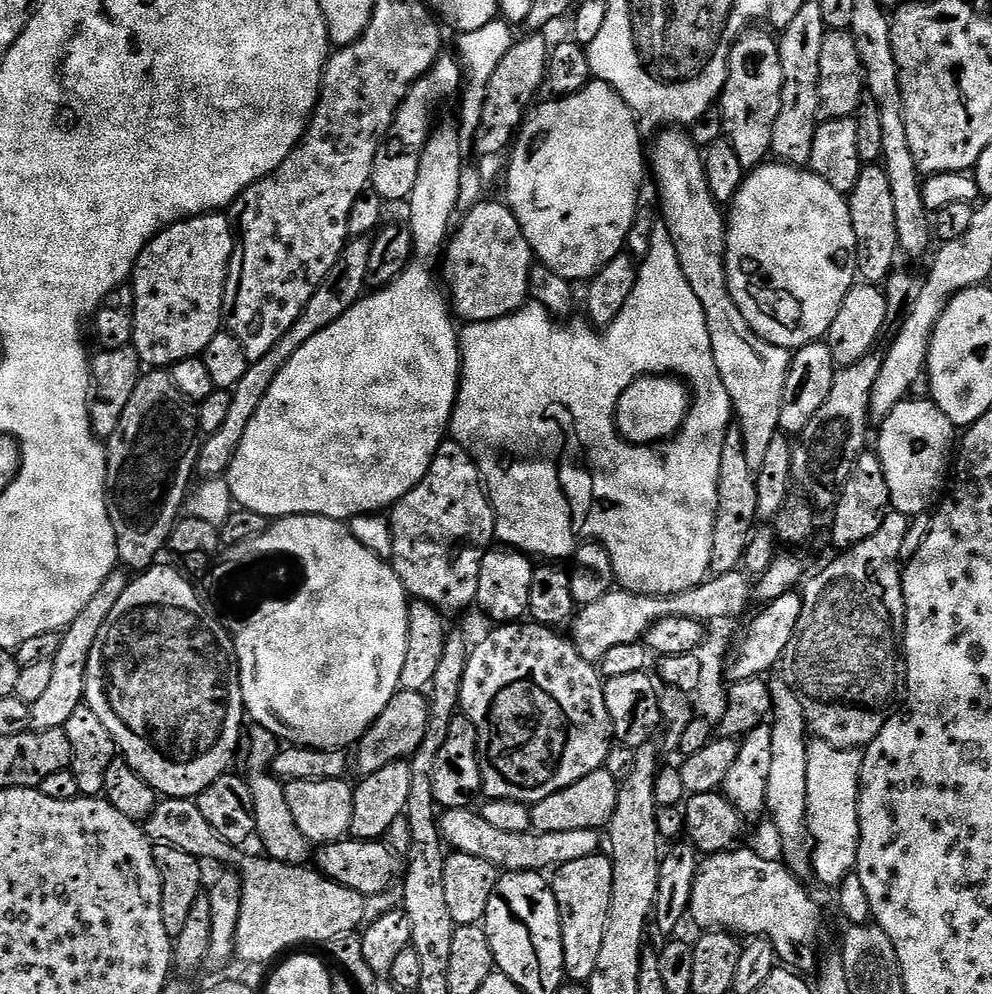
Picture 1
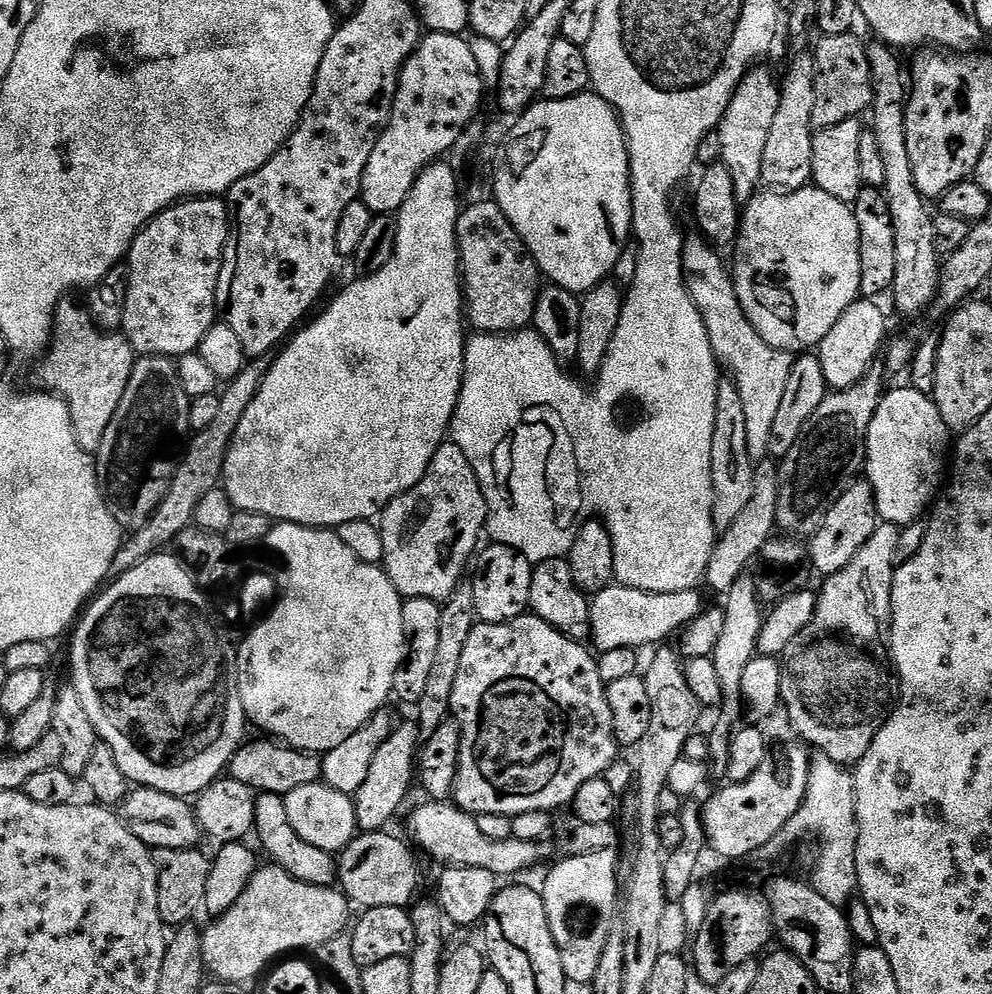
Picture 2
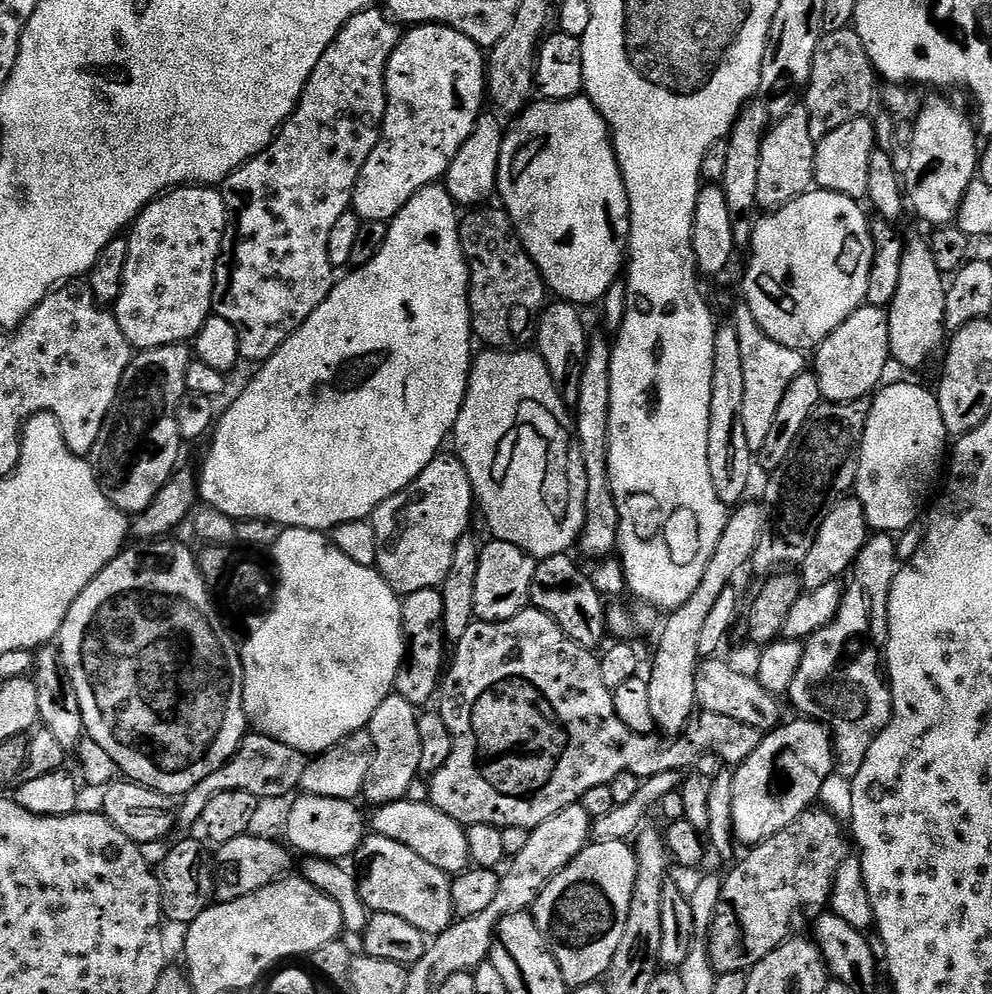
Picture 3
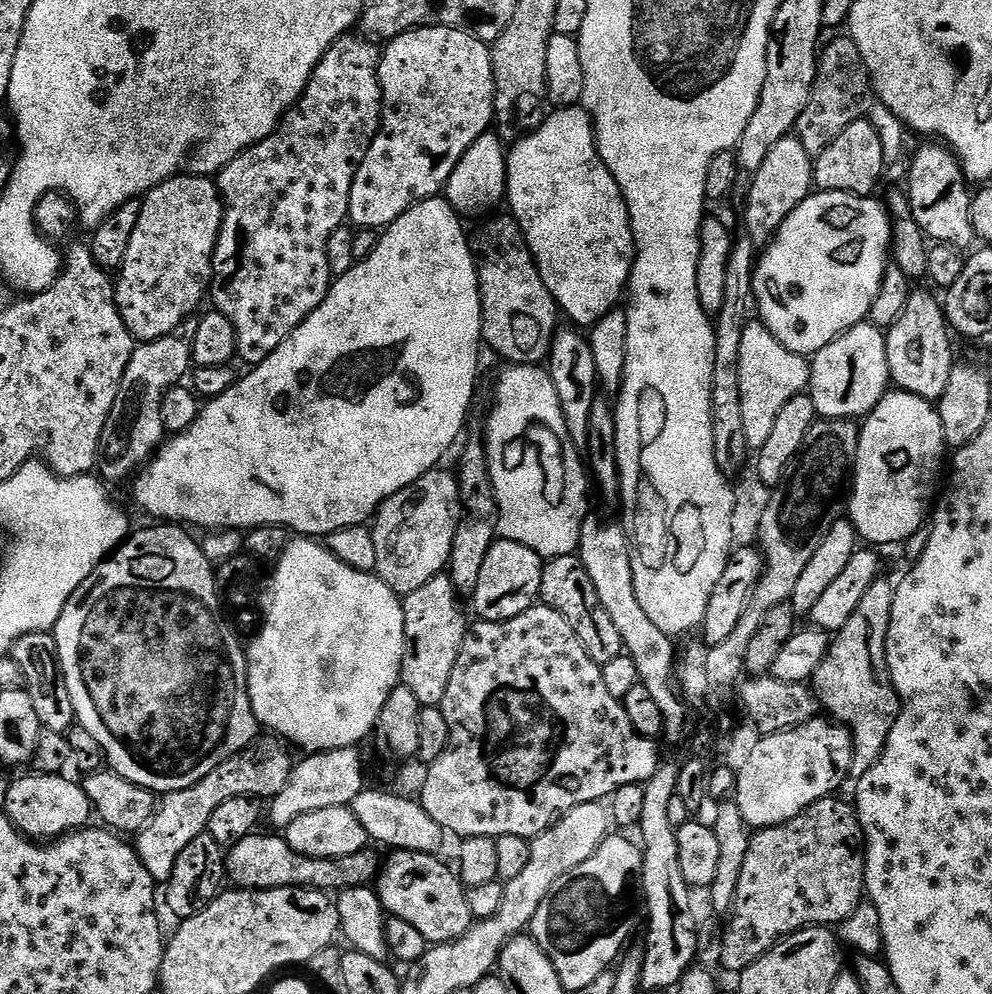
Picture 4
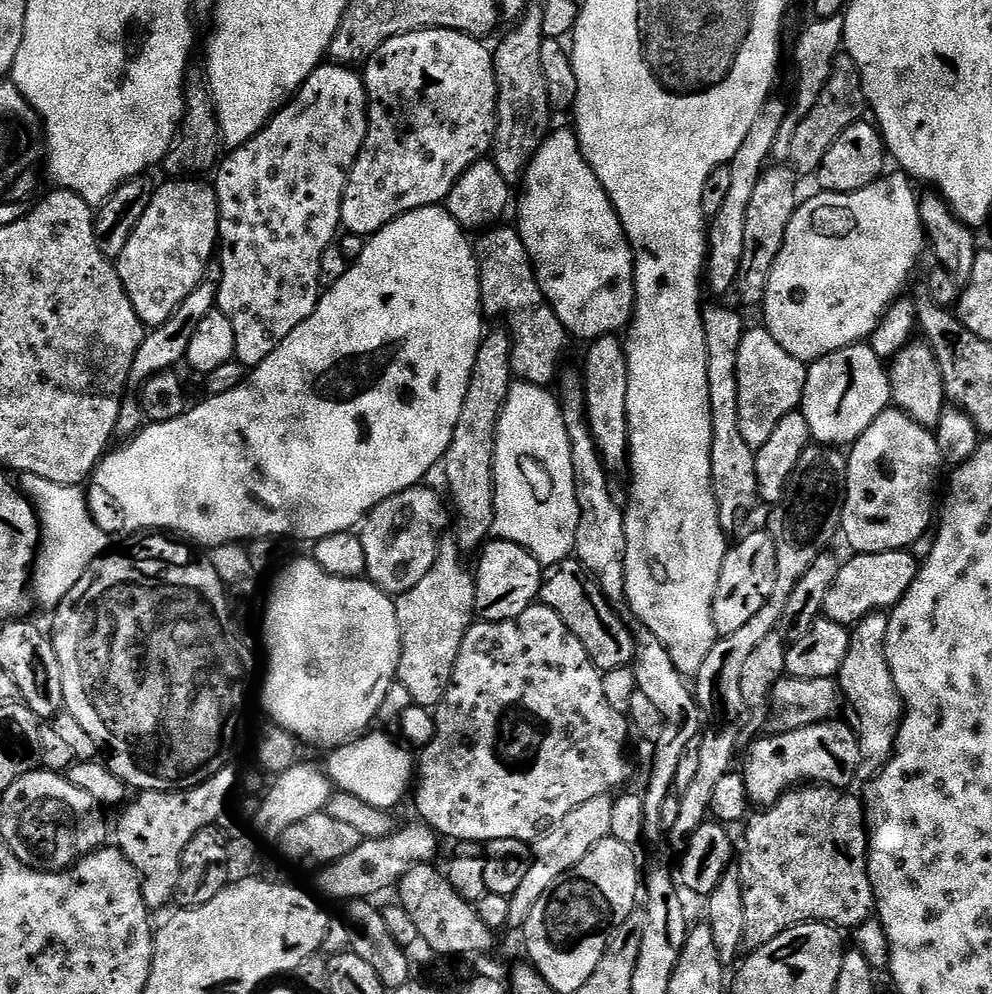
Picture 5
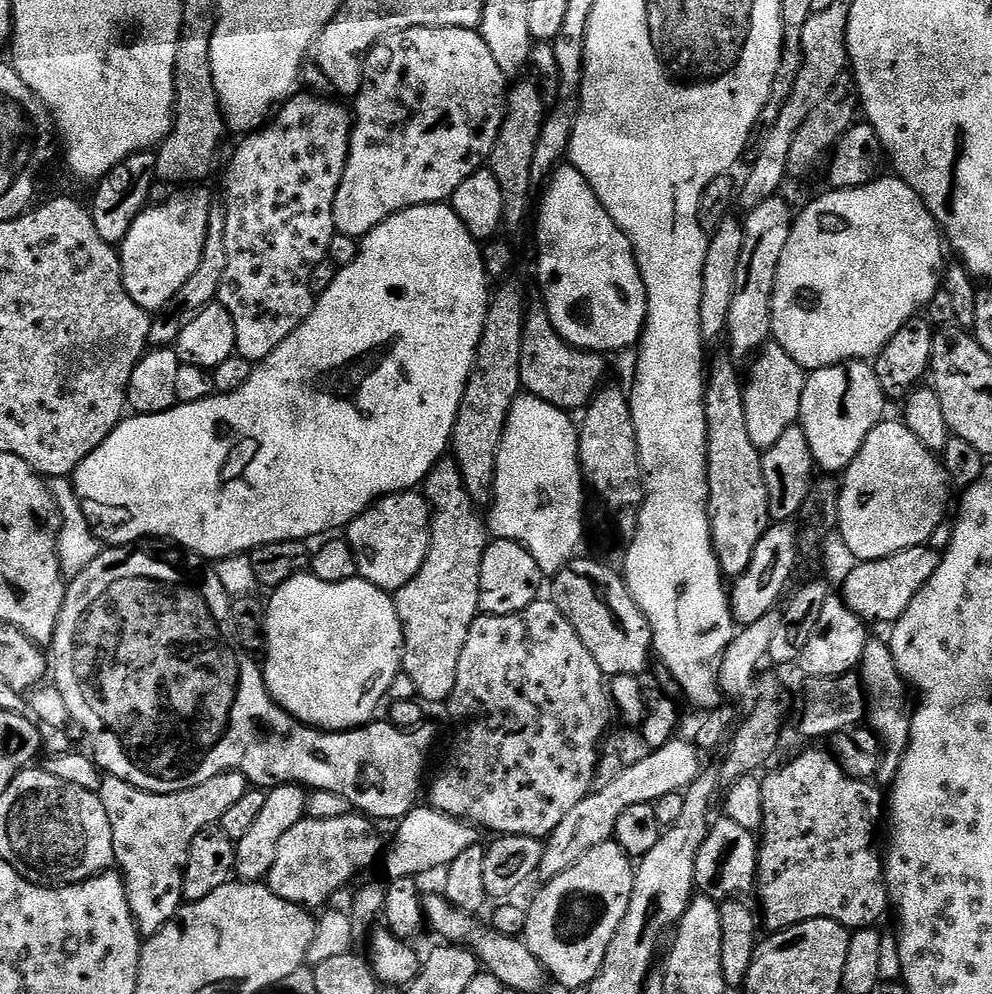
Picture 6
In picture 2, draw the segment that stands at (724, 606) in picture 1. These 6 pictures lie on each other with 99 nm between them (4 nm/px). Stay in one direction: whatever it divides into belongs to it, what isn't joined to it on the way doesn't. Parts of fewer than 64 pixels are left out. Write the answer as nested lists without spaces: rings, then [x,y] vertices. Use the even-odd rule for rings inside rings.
[[[613,583],[605,592],[599,593],[592,604],[592,634],[599,651],[605,653],[619,648],[643,650],[647,644],[660,646],[671,632],[679,633],[697,620],[702,611],[699,591],[696,588],[681,592],[643,592]]]

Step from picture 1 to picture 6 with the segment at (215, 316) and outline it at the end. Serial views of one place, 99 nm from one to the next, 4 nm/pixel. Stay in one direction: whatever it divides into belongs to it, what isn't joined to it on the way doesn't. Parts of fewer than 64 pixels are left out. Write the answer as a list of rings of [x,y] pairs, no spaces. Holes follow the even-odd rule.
[[[184,186],[161,204],[153,203],[134,218],[130,234],[120,245],[120,269],[126,294],[138,302],[144,311],[155,314],[165,308],[182,290],[182,285],[198,270],[202,246],[206,246],[206,230],[210,226],[210,210],[214,197],[204,186]],[[156,204],[156,205],[155,205]]]

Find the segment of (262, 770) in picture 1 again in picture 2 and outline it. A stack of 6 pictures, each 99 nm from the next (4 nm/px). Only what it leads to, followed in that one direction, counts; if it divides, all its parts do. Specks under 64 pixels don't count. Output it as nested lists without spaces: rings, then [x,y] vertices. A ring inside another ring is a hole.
[[[261,795],[256,802],[255,839],[260,839],[264,852],[269,856],[271,863],[277,868],[286,870],[298,882],[306,882],[310,886],[331,888],[338,880],[338,860],[333,853],[318,850],[318,846],[310,846],[302,838],[298,838],[298,830],[290,824],[290,814],[287,813],[285,797]]]

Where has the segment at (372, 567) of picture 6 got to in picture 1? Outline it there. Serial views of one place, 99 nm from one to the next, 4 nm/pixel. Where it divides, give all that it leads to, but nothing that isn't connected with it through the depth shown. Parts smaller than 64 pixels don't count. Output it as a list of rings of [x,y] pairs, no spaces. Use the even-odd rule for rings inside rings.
[[[445,439],[436,451],[426,478],[422,478],[422,482],[418,482],[418,486],[414,486],[414,490],[410,490],[410,494],[406,494],[391,509],[390,523],[394,538],[390,563],[409,597],[430,602],[444,614],[463,613],[471,609],[476,604],[482,558],[496,540],[496,511],[492,509],[480,467],[471,454],[455,440]]]

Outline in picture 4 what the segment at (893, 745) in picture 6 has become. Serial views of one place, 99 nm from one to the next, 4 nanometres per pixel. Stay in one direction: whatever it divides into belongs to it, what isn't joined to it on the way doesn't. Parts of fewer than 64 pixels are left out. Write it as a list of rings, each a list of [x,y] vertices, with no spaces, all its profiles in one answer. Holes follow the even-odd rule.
[[[876,579],[862,595],[849,620],[831,637],[828,653],[820,660],[810,679],[819,707],[835,723],[843,724],[852,734],[852,765],[848,771],[853,781],[860,780],[878,762],[890,730],[900,712],[900,699],[888,675],[886,638],[892,613],[894,588],[884,588],[887,579]]]

